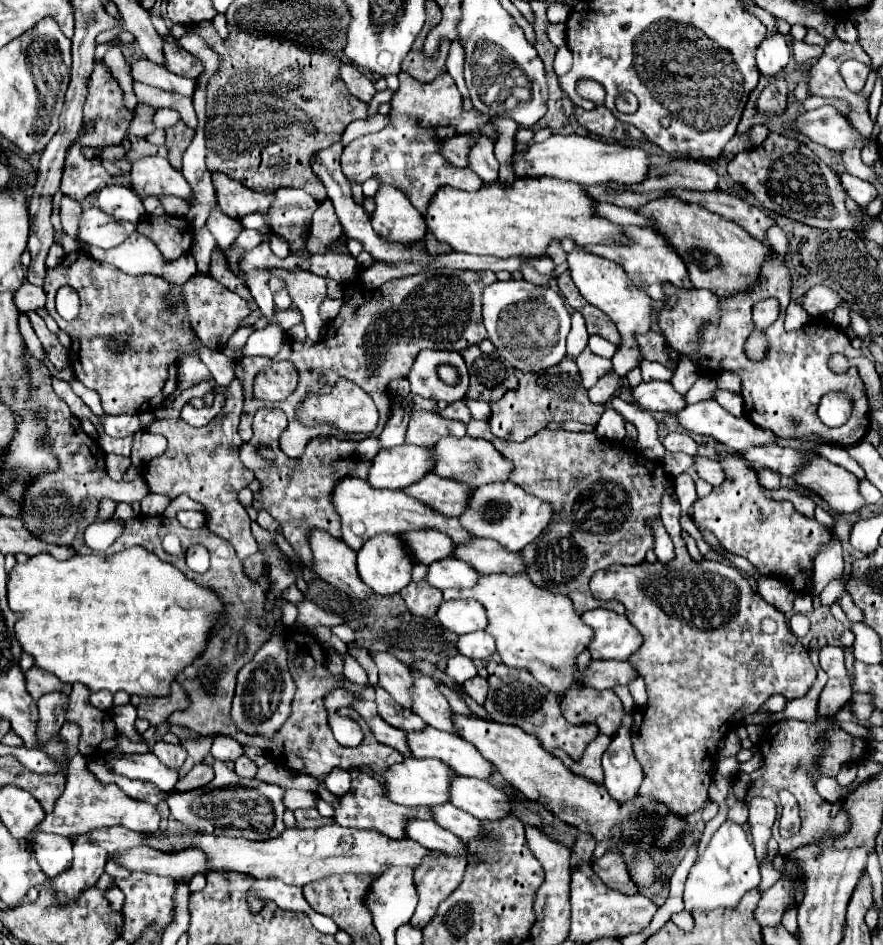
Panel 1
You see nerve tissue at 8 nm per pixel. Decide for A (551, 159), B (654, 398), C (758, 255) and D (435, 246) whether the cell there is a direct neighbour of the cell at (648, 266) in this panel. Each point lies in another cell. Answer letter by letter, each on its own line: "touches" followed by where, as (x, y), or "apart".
A: apart
B: apart
C: touches (678, 253)
D: apart

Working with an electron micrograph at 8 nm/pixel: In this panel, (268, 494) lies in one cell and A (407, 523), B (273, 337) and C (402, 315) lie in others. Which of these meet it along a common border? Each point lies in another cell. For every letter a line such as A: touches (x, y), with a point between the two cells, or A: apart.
A: touches (335, 507)
B: apart
C: touches (303, 447)

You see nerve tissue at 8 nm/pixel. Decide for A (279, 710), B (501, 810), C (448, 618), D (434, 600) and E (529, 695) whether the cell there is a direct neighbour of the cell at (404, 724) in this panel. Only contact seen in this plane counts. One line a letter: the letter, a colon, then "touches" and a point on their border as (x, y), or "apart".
A: apart
B: apart
C: apart
D: apart
E: apart

